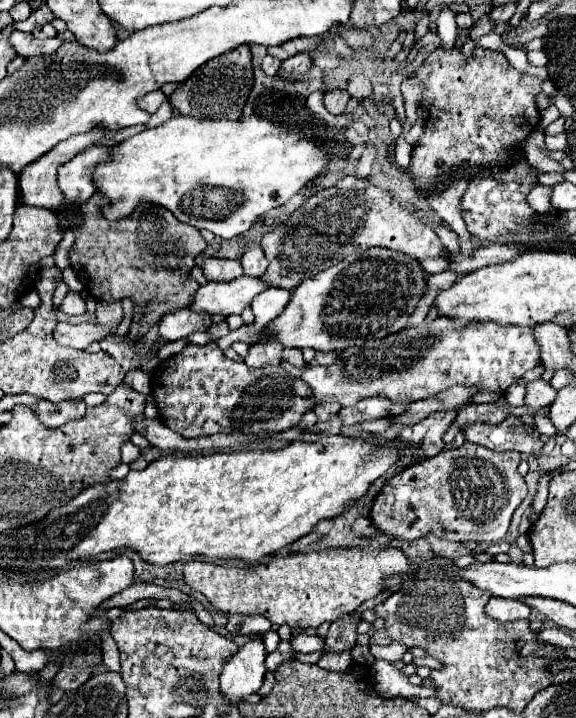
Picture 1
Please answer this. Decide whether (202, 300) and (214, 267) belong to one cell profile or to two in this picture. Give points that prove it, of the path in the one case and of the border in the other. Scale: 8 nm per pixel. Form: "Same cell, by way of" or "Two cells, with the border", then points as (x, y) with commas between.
Two cells, with the border (208, 281), (231, 282), (232, 280), (240, 278), (240, 276), (243, 275)

